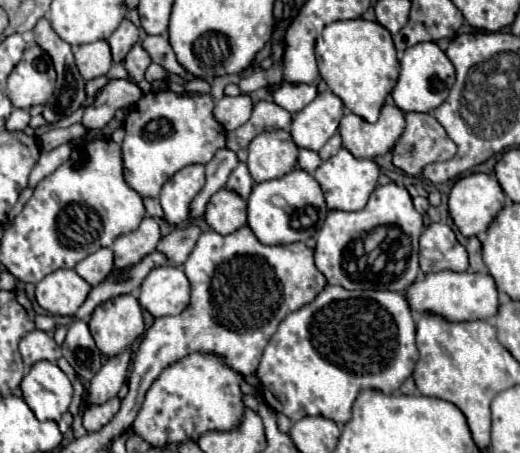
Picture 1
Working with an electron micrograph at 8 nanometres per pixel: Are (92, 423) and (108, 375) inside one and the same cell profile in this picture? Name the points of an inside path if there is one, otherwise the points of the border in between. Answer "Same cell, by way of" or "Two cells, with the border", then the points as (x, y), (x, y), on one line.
Two cells, with the border (84, 407), (92, 405), (103, 405), (104, 403), (110, 401), (110, 399), (113, 399), (117, 396)

